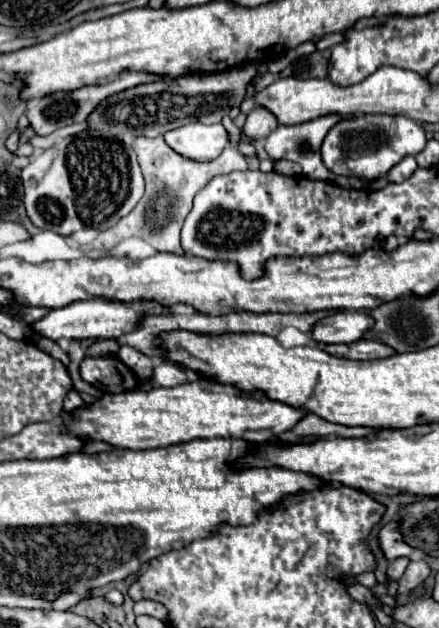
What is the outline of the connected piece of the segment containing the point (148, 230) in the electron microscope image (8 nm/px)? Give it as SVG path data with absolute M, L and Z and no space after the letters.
M137 136L131 146L133 146L135 154L139 156L139 166L141 166L141 172L143 172L143 178L145 178L145 196L137 202L137 206L123 220L119 220L113 228L103 230L93 244L79 246L79 248L83 252L89 252L93 248L113 248L129 236L139 236L139 238L147 240L151 246L155 246L159 252L183 254L179 234L181 234L181 226L183 226L185 216L191 212L193 196L213 176L229 174L229 172L235 172L235 170L247 170L247 160L237 148L231 148L231 146L227 146L211 162L189 160L189 158L177 154L173 148L169 148L165 144L163 136L157 136L157 138Z

